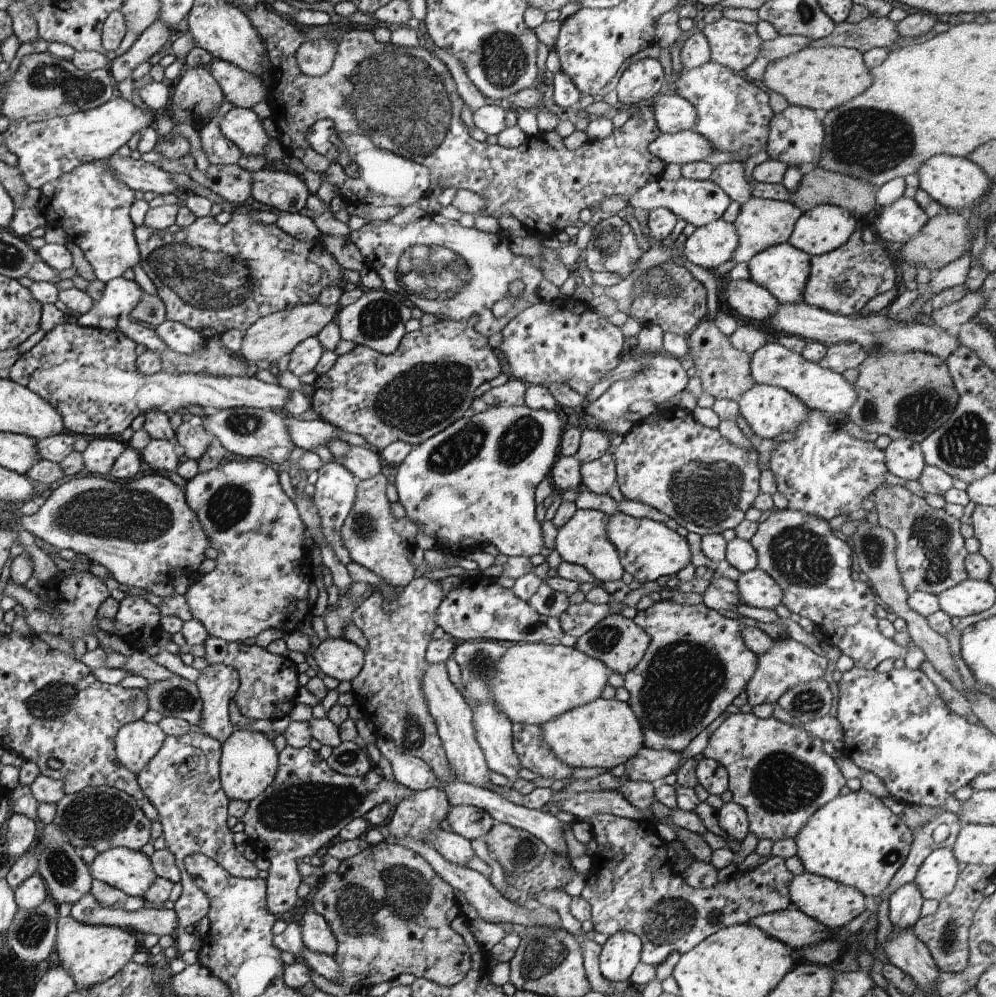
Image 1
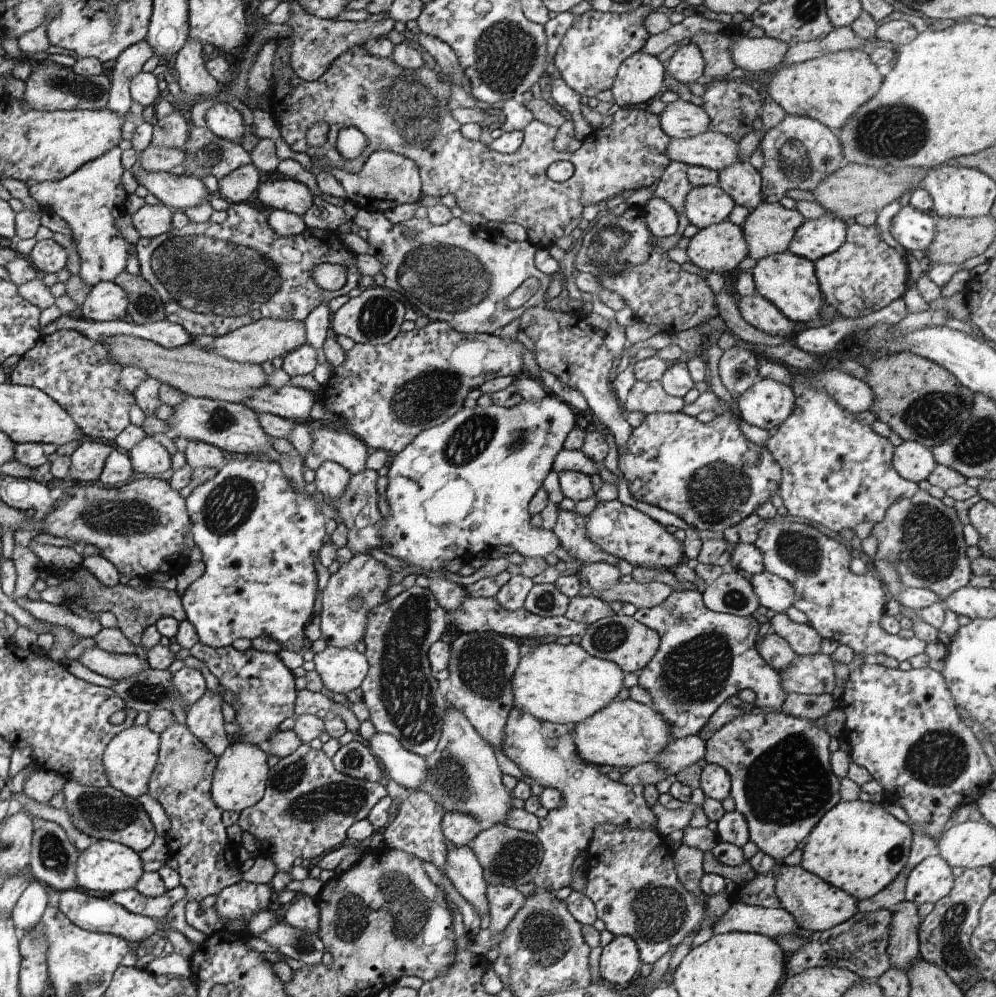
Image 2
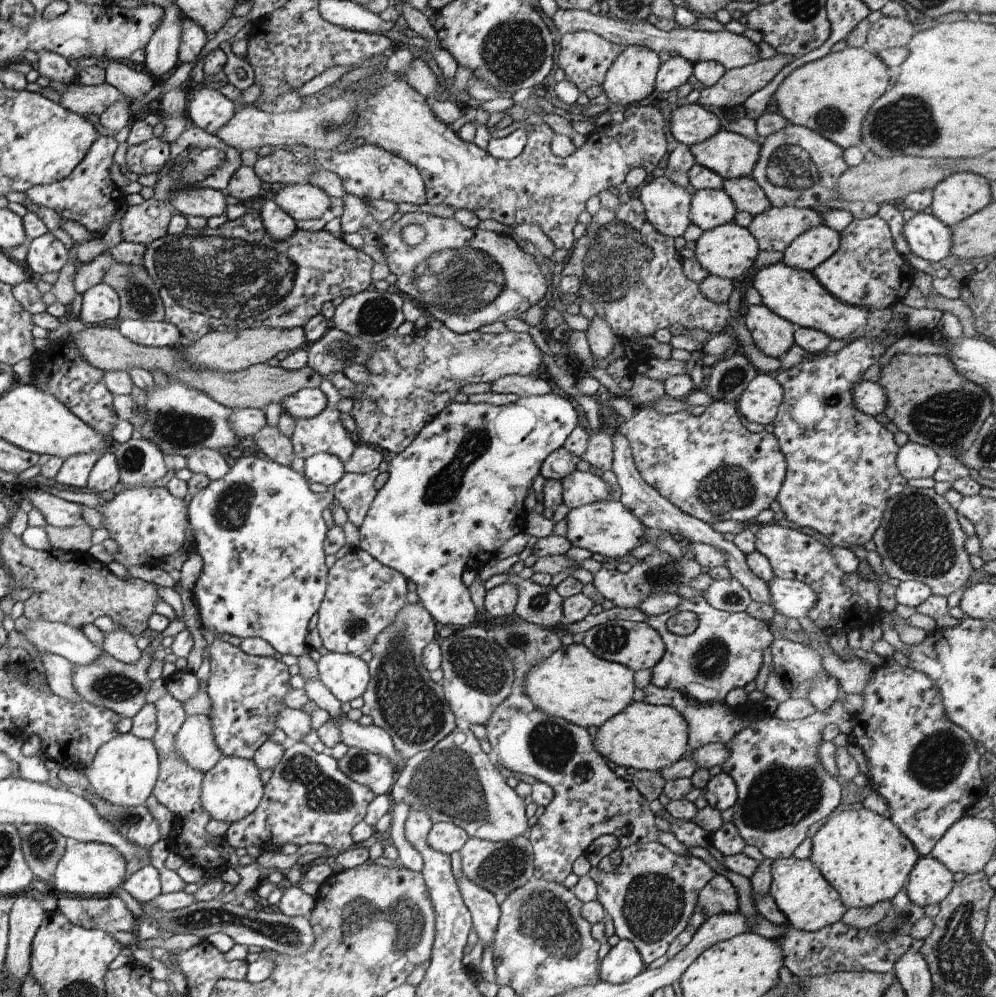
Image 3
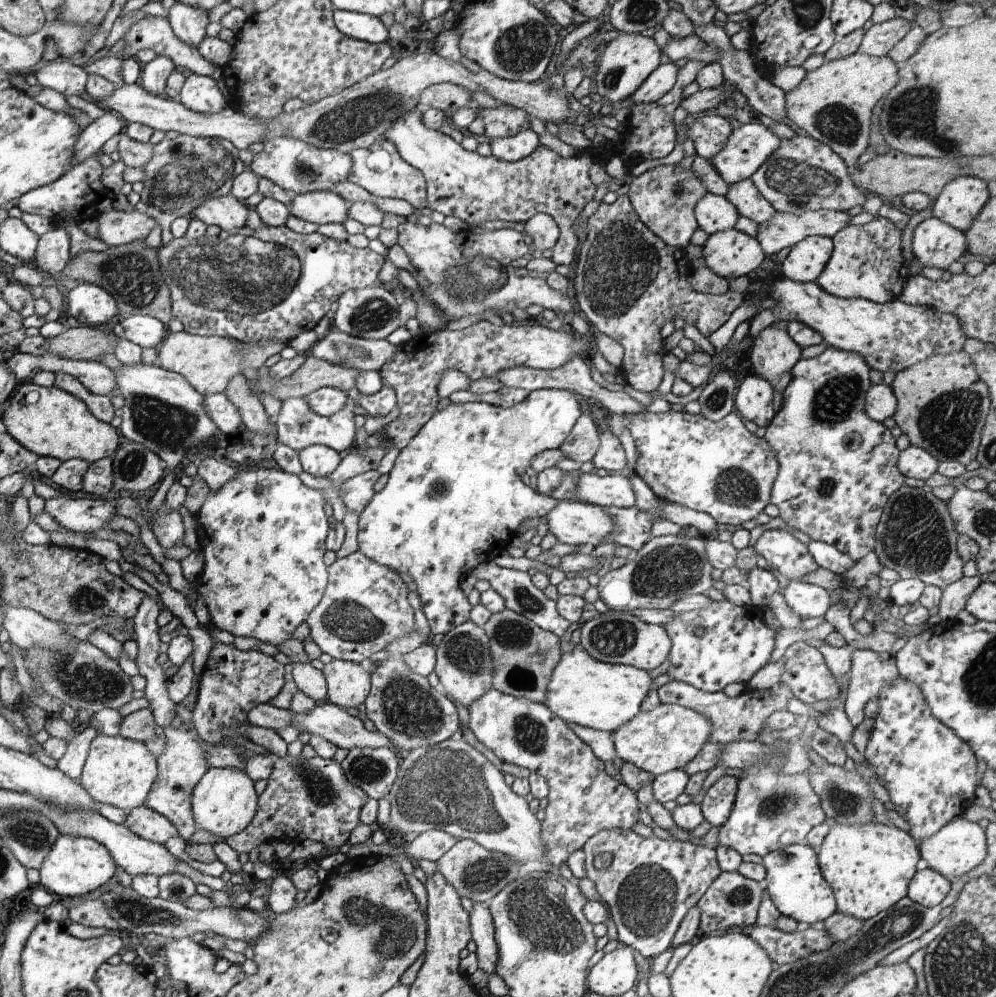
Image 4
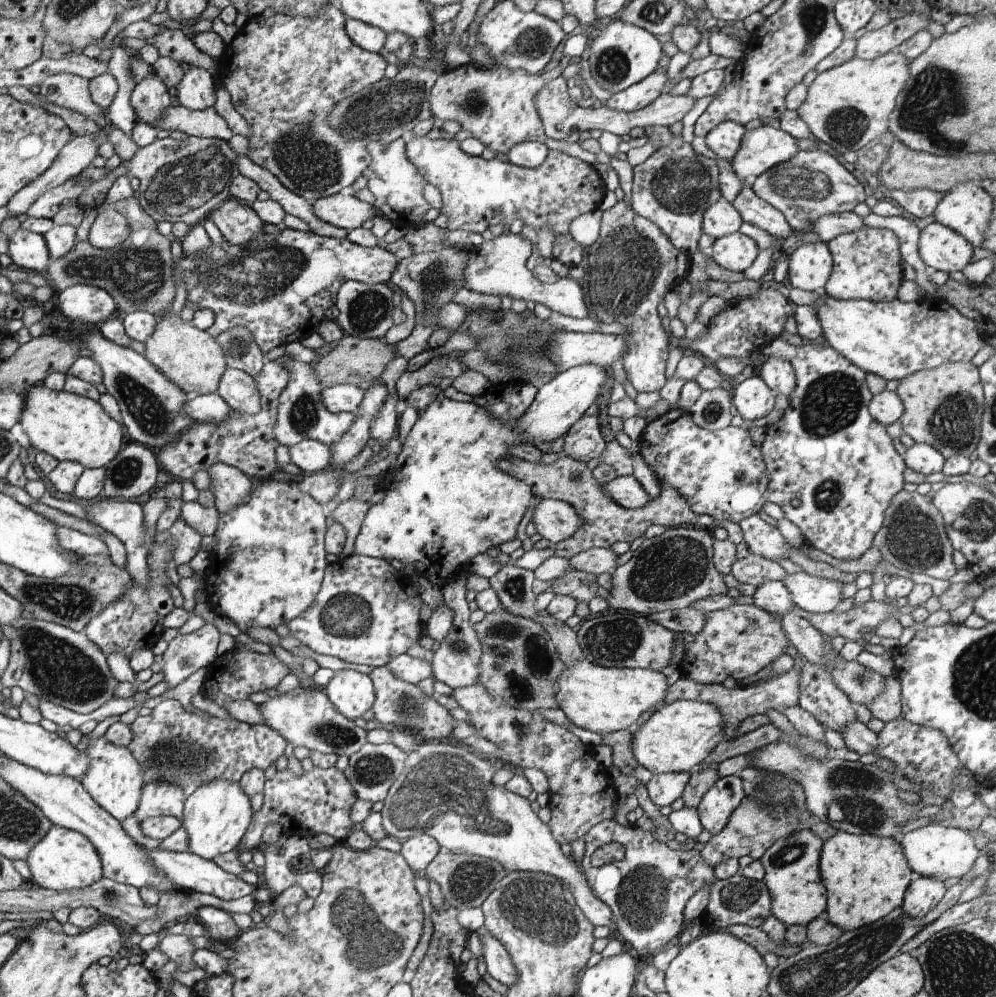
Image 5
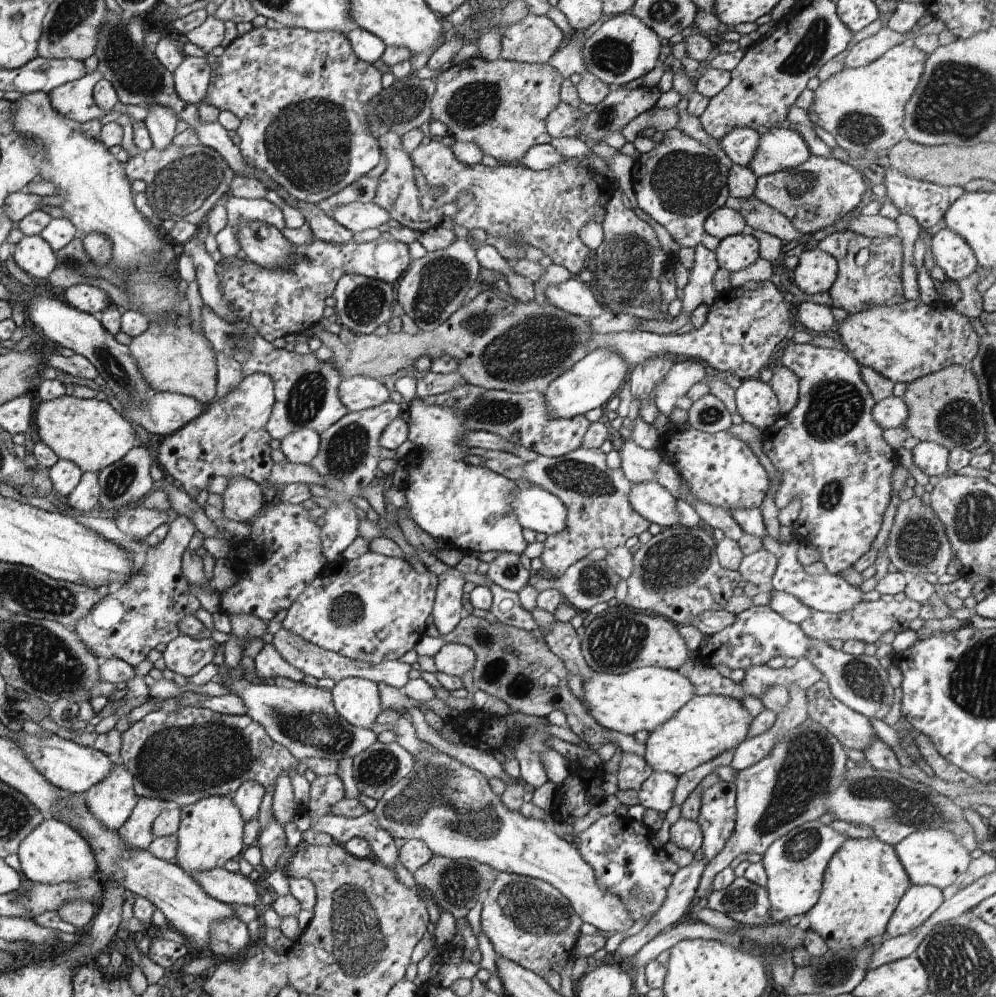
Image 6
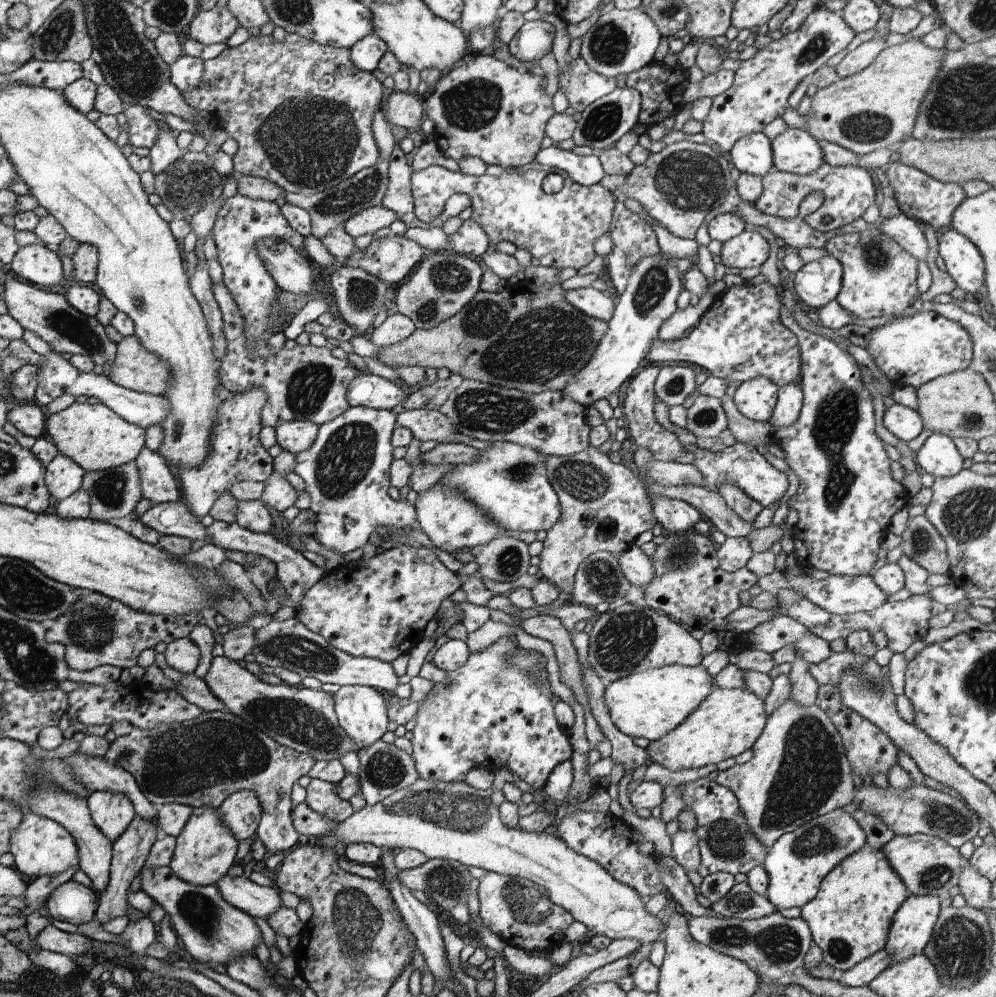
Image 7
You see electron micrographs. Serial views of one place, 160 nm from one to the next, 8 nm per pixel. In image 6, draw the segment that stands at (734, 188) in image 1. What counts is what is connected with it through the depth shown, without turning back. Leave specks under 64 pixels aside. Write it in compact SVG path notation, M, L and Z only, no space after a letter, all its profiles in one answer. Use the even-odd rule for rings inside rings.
M756 196L740 200L739 212L745 219L747 227L772 234L780 238L784 244L793 240L804 242L806 239L784 214L761 202Z

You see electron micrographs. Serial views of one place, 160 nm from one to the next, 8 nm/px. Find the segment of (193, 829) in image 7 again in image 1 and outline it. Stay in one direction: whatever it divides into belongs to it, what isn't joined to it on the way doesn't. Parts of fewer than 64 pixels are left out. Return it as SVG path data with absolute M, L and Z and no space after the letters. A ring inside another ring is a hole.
M235 728L222 743L220 760L221 788L232 800L250 802L261 795L277 776L280 754L266 734Z

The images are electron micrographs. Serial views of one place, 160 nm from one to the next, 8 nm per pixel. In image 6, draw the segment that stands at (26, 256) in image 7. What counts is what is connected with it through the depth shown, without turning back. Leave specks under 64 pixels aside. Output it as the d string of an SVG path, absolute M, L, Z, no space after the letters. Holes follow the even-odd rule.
M24 235L16 243L14 261L27 275L47 279L58 264L57 254L39 235Z

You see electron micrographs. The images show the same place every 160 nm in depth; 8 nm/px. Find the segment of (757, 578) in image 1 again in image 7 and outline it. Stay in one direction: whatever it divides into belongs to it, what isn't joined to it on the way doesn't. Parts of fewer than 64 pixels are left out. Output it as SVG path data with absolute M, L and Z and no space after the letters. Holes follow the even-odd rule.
M792 552L786 558L786 566L784 566L784 571L781 572L786 578L786 582L792 586L791 590L802 594L807 600L810 600L822 610L826 610L830 615L844 617L845 615L854 615L860 612L870 612L888 602L889 595L886 592L882 592L880 586L874 582L873 576L830 575L824 580L814 580L814 578L810 578L809 575L805 574L796 574L794 576L792 568L795 565L798 565L798 562L795 560L794 552Z

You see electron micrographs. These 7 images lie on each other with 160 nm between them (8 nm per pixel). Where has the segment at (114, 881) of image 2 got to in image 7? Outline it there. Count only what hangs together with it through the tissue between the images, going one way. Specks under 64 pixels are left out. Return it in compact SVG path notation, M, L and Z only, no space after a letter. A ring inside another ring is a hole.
M29 810L22 820L21 827L13 833L9 852L14 856L15 870L26 880L55 876L80 864L77 844L69 830L64 825Z

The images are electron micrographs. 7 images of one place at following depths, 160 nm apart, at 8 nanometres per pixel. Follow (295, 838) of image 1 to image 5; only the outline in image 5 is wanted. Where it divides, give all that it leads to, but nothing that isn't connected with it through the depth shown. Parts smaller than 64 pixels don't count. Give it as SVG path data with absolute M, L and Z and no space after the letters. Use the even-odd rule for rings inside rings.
M335 766L328 769L314 767L299 777L293 776L289 769L279 770L267 780L263 794L264 805L254 814L253 825L242 839L240 852L257 850L268 824L280 824L285 835L307 838L326 833L338 842L348 839L350 831L355 829L350 810L359 799L345 773Z

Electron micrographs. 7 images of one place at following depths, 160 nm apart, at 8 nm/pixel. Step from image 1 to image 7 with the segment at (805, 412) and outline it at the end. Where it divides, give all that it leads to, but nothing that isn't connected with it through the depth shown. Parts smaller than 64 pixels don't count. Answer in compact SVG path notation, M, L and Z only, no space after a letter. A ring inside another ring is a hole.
M758 376L734 385L731 390L734 405L745 418L767 422L772 417L778 398L778 384L766 376Z

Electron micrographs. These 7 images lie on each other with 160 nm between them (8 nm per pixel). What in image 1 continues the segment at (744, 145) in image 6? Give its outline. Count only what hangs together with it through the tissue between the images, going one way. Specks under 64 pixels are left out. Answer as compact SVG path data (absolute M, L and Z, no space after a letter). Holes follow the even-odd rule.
M659 95L652 108L660 133L674 134L693 130L698 120L698 110L682 96Z

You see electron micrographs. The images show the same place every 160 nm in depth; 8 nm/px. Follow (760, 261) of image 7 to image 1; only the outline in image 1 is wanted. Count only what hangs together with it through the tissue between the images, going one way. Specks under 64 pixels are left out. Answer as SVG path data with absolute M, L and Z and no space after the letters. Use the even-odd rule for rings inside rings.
M723 218L696 227L687 236L684 243L684 256L696 264L711 270L727 260L731 260L738 246L738 233L733 224L728 224Z

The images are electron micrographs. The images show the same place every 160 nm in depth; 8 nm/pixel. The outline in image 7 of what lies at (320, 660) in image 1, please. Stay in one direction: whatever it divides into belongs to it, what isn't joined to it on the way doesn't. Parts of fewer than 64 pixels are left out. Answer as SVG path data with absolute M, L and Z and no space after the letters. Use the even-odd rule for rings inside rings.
M345 685L334 693L334 711L340 728L354 742L354 751L368 748L387 732L389 717L384 696L377 690L365 685Z

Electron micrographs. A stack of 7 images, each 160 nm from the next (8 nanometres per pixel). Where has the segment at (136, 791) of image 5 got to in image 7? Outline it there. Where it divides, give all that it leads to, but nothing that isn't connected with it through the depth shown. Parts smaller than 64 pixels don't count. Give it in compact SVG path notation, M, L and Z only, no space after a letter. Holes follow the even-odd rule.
M95 791L87 798L87 806L96 828L112 843L129 830L136 818L133 802L124 794Z

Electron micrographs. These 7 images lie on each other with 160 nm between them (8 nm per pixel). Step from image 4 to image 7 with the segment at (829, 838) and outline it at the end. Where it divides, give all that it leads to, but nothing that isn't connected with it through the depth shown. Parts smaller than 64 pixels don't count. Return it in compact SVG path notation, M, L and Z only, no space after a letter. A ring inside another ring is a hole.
M860 848L856 854L832 868L832 872L822 880L818 895L802 908L801 918L808 924L812 942L822 950L823 962L834 968L837 974L844 973L885 949L894 914L909 895L900 876L892 870L881 850L874 852L870 848Z

